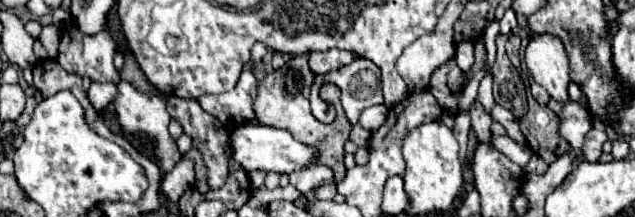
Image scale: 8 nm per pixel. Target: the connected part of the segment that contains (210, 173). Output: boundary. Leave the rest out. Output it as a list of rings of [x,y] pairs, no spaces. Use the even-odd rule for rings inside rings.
[[[167,97],[167,111],[171,119],[179,121],[183,127],[183,133],[191,137],[193,147],[203,155],[203,163],[207,167],[207,183],[209,189],[219,189],[227,181],[227,129],[217,129],[215,127],[215,117],[205,113],[197,99],[181,99],[181,97]]]

